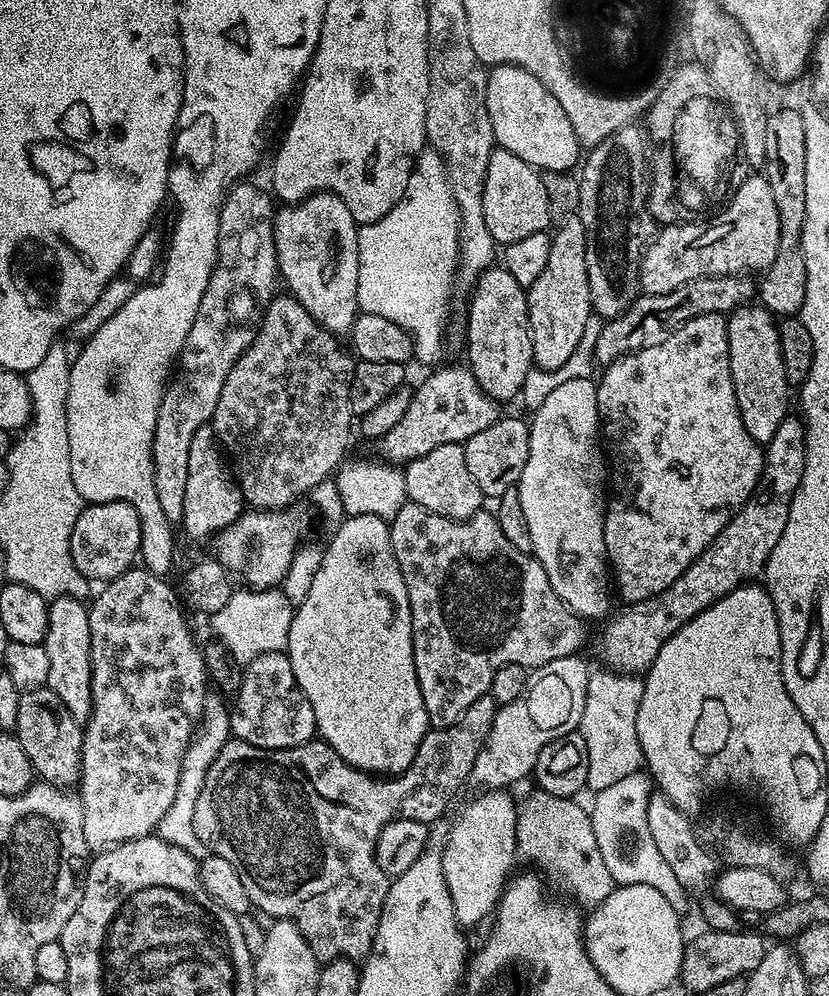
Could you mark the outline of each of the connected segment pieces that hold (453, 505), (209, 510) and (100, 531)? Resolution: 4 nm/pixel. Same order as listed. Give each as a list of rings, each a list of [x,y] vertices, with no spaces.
[[[463,444],[438,446],[438,450],[430,450],[430,454],[422,454],[422,458],[403,465],[402,471],[407,499],[434,514],[451,520],[468,520],[485,507],[486,498],[482,490],[478,490],[478,482],[474,482],[470,470],[466,470]]]
[[[210,426],[200,428],[190,442],[190,466],[186,473],[186,498],[182,521],[185,534],[192,540],[204,540],[207,536],[215,537],[245,511],[246,505],[240,485],[236,483],[235,475],[230,471],[226,460],[224,465],[223,459],[225,460],[225,457],[222,455],[215,430]]]
[[[102,502],[101,504],[88,504],[78,514],[78,522],[74,522],[74,530],[70,534],[70,554],[74,558],[74,566],[90,582],[107,582],[118,578],[122,573],[137,563],[142,552],[142,529],[140,516],[130,502]]]

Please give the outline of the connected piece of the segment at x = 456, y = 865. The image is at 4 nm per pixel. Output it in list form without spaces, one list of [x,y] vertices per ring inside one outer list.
[[[484,790],[481,791],[481,796],[476,796],[464,809],[460,812],[460,817],[452,824],[452,829],[448,832],[448,841],[442,847],[442,874],[446,878],[446,886],[450,890],[450,902],[454,906],[454,914],[457,922],[460,923],[461,928],[471,930],[475,924],[480,924],[484,919],[487,921],[493,915],[494,909],[500,902],[500,893],[503,892],[505,884],[508,883],[510,877],[513,875],[512,863],[517,863],[518,857],[516,853],[516,818],[518,811],[518,804],[515,800],[512,801],[511,791],[508,790]]]

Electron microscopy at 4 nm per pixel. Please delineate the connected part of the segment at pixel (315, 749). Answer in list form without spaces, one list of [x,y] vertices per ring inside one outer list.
[[[459,716],[454,723],[445,728],[432,728],[422,738],[418,746],[418,754],[414,754],[414,762],[405,772],[393,775],[391,778],[373,778],[369,773],[360,771],[359,768],[352,768],[345,760],[336,753],[329,744],[325,744],[319,738],[313,738],[302,745],[296,745],[288,749],[262,749],[251,745],[250,742],[230,738],[222,746],[222,750],[214,758],[214,762],[208,767],[206,782],[202,786],[202,794],[198,794],[198,802],[194,802],[194,830],[198,830],[198,838],[208,848],[213,856],[226,858],[234,870],[238,870],[238,878],[242,878],[242,886],[246,886],[246,894],[250,898],[252,908],[262,911],[268,918],[277,920],[292,920],[294,926],[306,938],[310,950],[314,950],[317,960],[327,962],[330,960],[355,960],[363,962],[368,959],[374,934],[378,930],[380,915],[386,902],[386,894],[390,878],[382,870],[382,866],[376,864],[376,839],[383,828],[391,820],[397,819],[404,808],[404,796],[408,796],[407,815],[412,818],[419,818],[425,822],[433,822],[448,808],[448,803],[460,792],[460,787],[464,783],[469,783],[472,775],[472,767],[478,758],[478,750],[486,742],[487,736],[480,736],[480,740],[472,740],[472,732],[460,732],[460,728],[472,728],[472,724],[464,724],[464,720]]]

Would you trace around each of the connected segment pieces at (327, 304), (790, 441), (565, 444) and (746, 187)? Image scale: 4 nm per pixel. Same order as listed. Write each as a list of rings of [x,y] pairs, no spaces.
[[[313,192],[299,201],[275,209],[274,246],[280,267],[279,279],[288,283],[287,291],[295,300],[302,302],[310,315],[327,332],[333,334],[351,333],[352,323],[358,315],[356,295],[358,294],[358,234],[360,229],[346,202],[333,192]]]
[[[789,414],[784,417],[782,426],[778,426],[778,434],[774,434],[774,438],[770,438],[770,442],[764,448],[764,469],[756,484],[756,491],[745,502],[744,507],[736,511],[734,518],[730,518],[728,525],[718,534],[718,538],[714,538],[714,542],[710,542],[710,546],[702,550],[698,559],[690,562],[688,569],[669,588],[662,590],[657,596],[651,596],[648,600],[624,606],[620,616],[613,615],[607,621],[609,624],[604,628],[600,648],[604,651],[604,660],[608,663],[605,665],[609,669],[629,674],[647,673],[654,658],[658,658],[658,650],[669,638],[678,634],[678,630],[682,630],[682,626],[686,626],[690,618],[702,614],[704,608],[718,602],[735,588],[741,588],[742,585],[755,581],[763,573],[770,558],[770,550],[774,550],[778,538],[782,538],[782,530],[786,530],[790,518],[790,502],[798,490],[798,482],[802,482],[805,458],[803,419],[799,415]]]
[[[576,376],[545,394],[540,409],[530,416],[530,454],[518,485],[522,514],[526,514],[526,526],[530,526],[531,555],[546,570],[554,594],[588,622],[609,615],[608,588],[610,592],[604,541],[606,460],[602,455],[596,386],[595,379]]]
[[[748,175],[752,176],[746,177],[737,188],[735,185],[730,199],[723,205],[724,212],[718,213],[713,220],[665,224],[657,231],[640,259],[640,292],[643,295],[666,294],[703,276],[760,274],[772,265],[780,238],[778,205],[774,203],[767,176]]]

